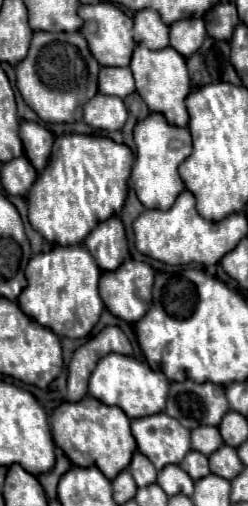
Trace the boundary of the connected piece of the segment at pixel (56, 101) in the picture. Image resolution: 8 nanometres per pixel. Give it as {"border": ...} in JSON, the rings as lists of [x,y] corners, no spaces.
{"border":[[[34,32],[28,56],[16,66],[16,86],[40,120],[48,124],[72,124],[82,120],[82,106],[96,88],[98,70],[100,66],[80,32]]]}

